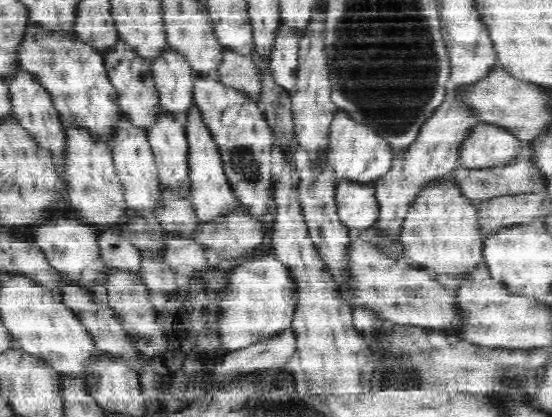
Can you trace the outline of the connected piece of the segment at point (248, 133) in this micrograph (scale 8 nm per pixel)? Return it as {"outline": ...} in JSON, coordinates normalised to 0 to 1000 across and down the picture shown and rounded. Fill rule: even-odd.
{"outline":[[[355,185],[351,201],[351,249],[361,273],[368,278],[373,302],[384,314],[388,338],[400,355],[406,410],[422,441],[424,460],[438,489],[449,494],[453,516],[473,520],[486,508],[486,484],[493,480],[498,446],[493,436],[491,365],[496,333],[475,261],[467,247],[453,240],[429,213],[406,204],[393,185]]]}

